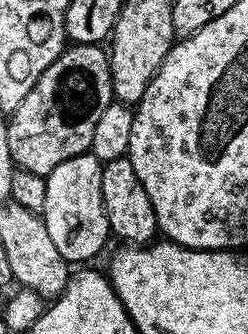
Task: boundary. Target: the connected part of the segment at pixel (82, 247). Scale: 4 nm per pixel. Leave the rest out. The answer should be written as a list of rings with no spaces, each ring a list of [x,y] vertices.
[[[87,151],[80,157],[73,157],[65,160],[64,163],[60,163],[46,177],[47,196],[42,218],[57,251],[59,251],[60,255],[63,255],[67,263],[72,265],[89,262],[86,260],[96,256],[111,236],[107,213],[102,207],[102,166],[103,162],[96,159],[93,153]]]

